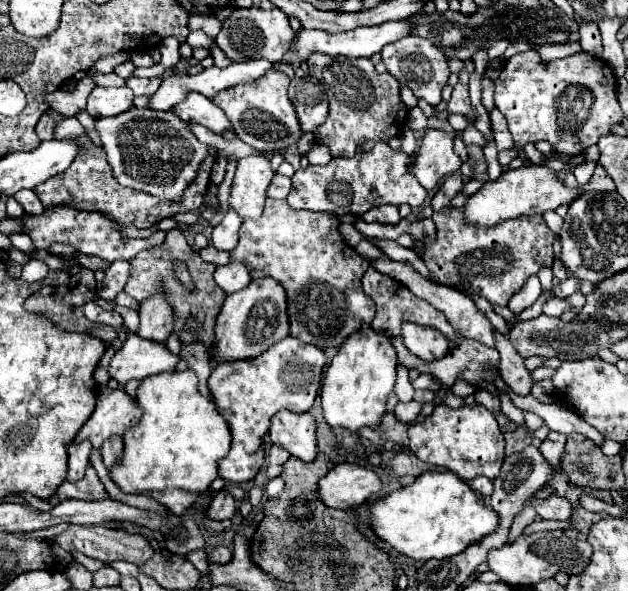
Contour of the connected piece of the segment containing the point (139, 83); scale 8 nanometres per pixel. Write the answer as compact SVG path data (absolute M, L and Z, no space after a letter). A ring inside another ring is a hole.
M127 78L125 84L139 96L153 96L157 92L157 88L161 86L161 78Z

